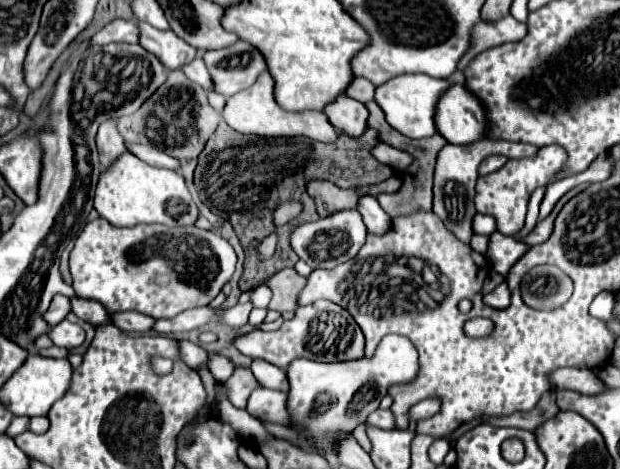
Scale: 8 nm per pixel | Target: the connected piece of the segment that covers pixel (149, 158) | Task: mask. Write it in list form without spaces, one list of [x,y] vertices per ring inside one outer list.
[[[127,144],[129,152],[133,152],[137,158],[141,158],[143,162],[151,164],[151,166],[161,166],[161,168],[171,168],[171,170],[179,170],[181,168],[181,162],[171,158],[169,154],[157,150],[157,148],[151,148],[151,146],[135,146],[135,144]]]

